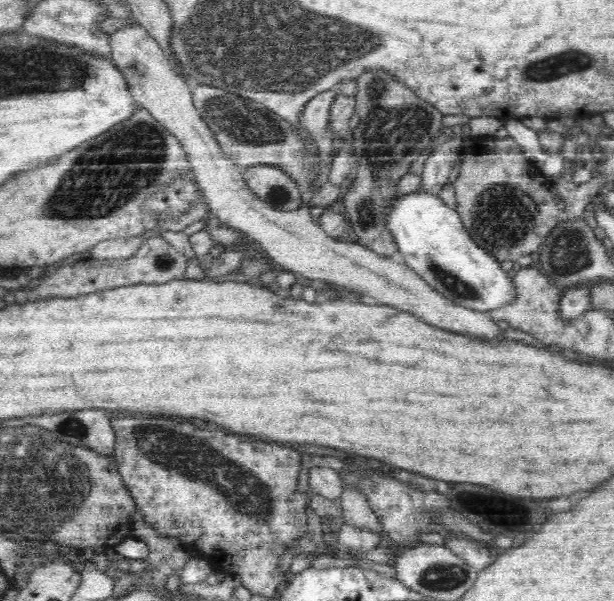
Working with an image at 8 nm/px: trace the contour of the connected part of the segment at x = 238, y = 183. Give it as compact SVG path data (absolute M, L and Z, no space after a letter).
M135 22L123 25L113 31L112 62L125 78L130 94L139 106L147 109L185 148L191 164L190 172L195 175L198 187L206 199L209 210L217 219L244 231L253 241L259 241L265 254L271 257L278 269L301 273L309 279L343 285L351 292L369 295L375 303L393 305L398 310L413 314L422 322L454 334L466 335L499 345L508 341L503 330L486 312L461 307L435 291L406 263L401 253L381 256L361 245L357 240L335 241L321 229L311 217L307 203L301 209L283 211L271 207L251 191L242 178L242 169L235 166L231 158L218 145L210 127L199 116L192 100L189 82L178 77L176 70L163 53L161 47Z

